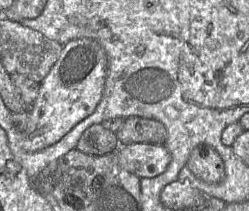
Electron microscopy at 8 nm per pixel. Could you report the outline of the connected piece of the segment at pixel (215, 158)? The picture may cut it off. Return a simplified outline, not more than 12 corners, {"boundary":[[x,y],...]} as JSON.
{"boundary":[[207,144],[191,151],[186,165],[197,178],[217,184],[223,159]]}

